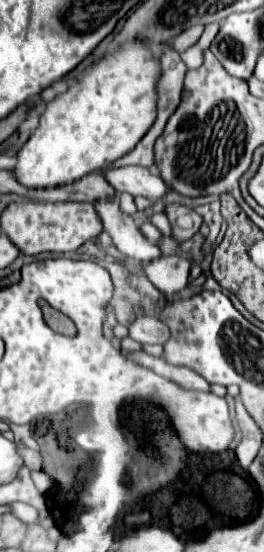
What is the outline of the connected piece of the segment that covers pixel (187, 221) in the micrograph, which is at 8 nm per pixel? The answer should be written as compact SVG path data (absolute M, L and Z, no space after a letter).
M170 203L166 207L166 215L168 215L168 221L172 225L172 239L178 243L184 243L190 237L194 237L202 225L202 217L186 205Z

